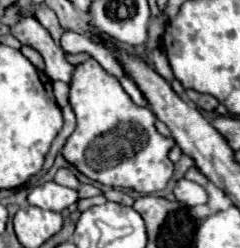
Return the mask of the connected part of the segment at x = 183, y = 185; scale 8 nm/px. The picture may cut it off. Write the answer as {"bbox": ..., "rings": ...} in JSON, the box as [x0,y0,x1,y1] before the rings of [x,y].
{"bbox":[175,178,207,206],"rings":[[[181,178],[175,186],[175,198],[181,204],[189,204],[189,206],[199,206],[199,204],[207,204],[207,190],[191,180]]]}

